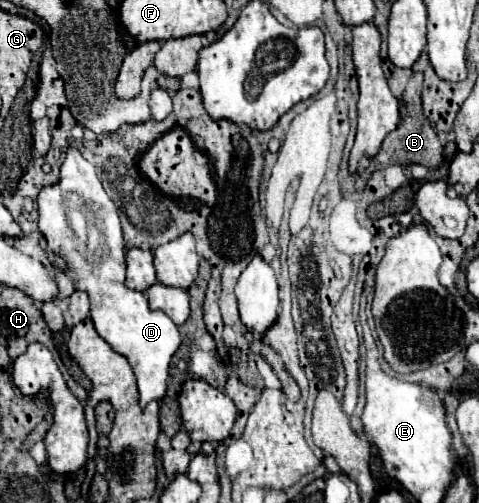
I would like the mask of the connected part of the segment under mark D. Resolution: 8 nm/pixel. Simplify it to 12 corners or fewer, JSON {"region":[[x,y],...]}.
{"region":[[68,147],[38,227],[90,297],[98,335],[166,395],[182,339],[124,285],[126,247],[96,167]]}

